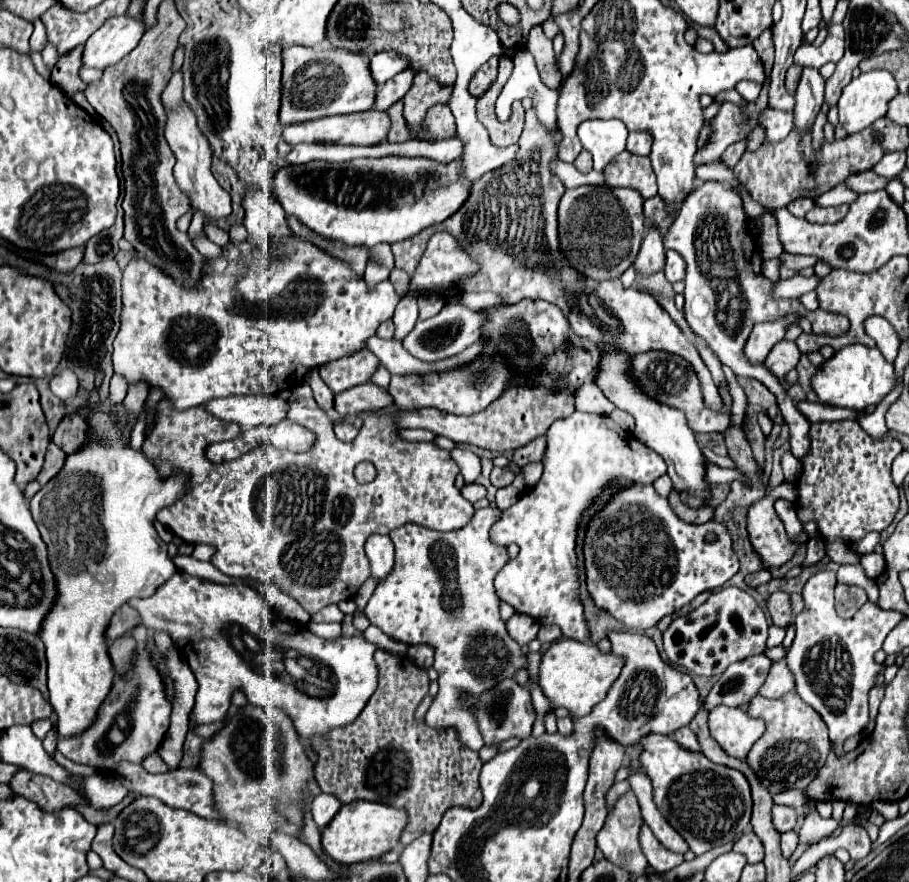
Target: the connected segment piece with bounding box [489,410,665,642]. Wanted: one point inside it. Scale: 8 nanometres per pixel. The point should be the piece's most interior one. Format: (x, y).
(585, 452)

